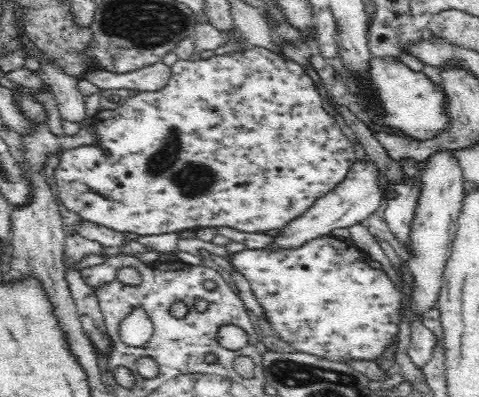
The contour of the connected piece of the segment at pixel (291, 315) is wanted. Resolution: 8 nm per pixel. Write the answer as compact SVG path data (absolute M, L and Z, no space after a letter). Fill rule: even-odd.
M337 232L328 234L318 233L295 245L280 245L273 242L270 245L264 246L264 248L246 247L242 248L242 250L238 250L238 252L230 253L230 260L232 260L231 265L234 266L235 270L240 272L240 276L246 280L246 286L248 286L250 296L258 302L260 312L262 312L262 316L264 316L261 322L268 324L268 328L272 330L272 334L274 334L276 338L280 338L282 342L286 342L286 344L288 344L290 348L294 348L294 350L331 361L374 360L384 352L386 346L392 342L392 338L394 338L396 332L398 332L398 324L400 324L401 316L400 292L394 288L392 281L390 281L390 278L382 269L368 265L368 257L363 252L360 252L345 235Z

